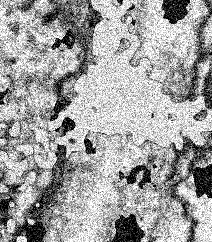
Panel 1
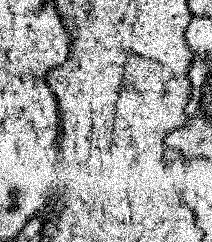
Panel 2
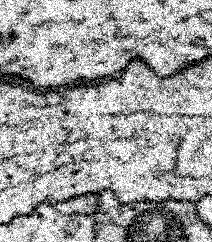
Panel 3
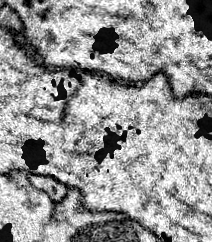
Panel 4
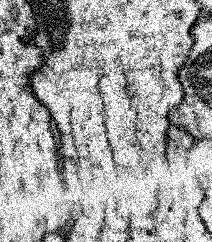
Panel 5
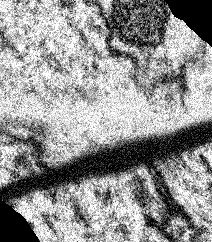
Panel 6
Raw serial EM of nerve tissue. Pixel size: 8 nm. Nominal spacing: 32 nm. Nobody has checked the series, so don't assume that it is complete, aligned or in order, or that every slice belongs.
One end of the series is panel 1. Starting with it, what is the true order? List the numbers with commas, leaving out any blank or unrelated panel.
1, 2, 3, 4, 5, 6

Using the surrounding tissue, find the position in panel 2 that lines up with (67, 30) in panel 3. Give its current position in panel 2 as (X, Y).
(6, 144)

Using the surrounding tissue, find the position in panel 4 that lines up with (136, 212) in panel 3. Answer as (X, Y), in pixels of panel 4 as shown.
(91, 220)

